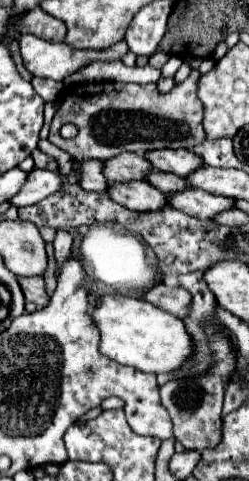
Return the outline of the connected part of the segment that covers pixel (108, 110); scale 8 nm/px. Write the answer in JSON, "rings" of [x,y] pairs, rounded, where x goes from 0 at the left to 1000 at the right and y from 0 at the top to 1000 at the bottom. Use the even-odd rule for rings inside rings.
{"rings":[[[771,146],[771,154],[731,170],[707,175],[675,195],[643,195],[627,187],[627,175],[490,175],[490,170],[369,170],[369,175],[313,175],[289,179],[281,187],[257,187],[241,208],[241,225],[209,249],[201,262],[201,283],[193,291],[273,316],[305,337],[337,333],[442,333],[490,316],[546,316],[578,320],[594,312],[643,312],[643,308],[755,308],[803,299],[827,279],[811,266],[819,233],[811,233],[811,212],[795,208],[795,166],[803,154],[795,146]],[[257,258],[297,258],[313,266],[313,279],[297,287],[249,287],[241,266]]]}

